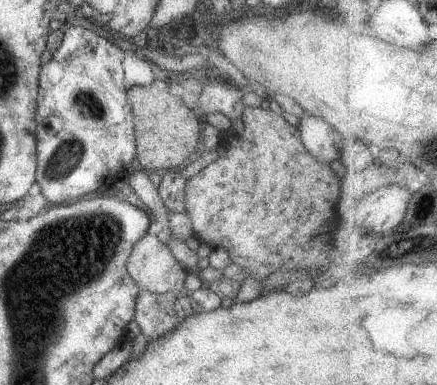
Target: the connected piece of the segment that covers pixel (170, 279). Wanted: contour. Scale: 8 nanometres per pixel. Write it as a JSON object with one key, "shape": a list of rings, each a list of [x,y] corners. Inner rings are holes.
{"shape":[[[144,235],[133,244],[125,269],[126,274],[141,290],[144,289],[158,294],[174,291],[185,292],[183,281],[187,271],[173,259],[166,244],[161,243],[156,236]]]}

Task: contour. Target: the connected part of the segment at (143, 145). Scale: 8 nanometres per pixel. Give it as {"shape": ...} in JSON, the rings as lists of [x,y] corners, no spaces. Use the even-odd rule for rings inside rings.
{"shape":[[[155,80],[149,85],[134,85],[126,90],[133,114],[135,164],[149,173],[180,169],[200,151],[201,122],[179,100],[172,84]]]}

